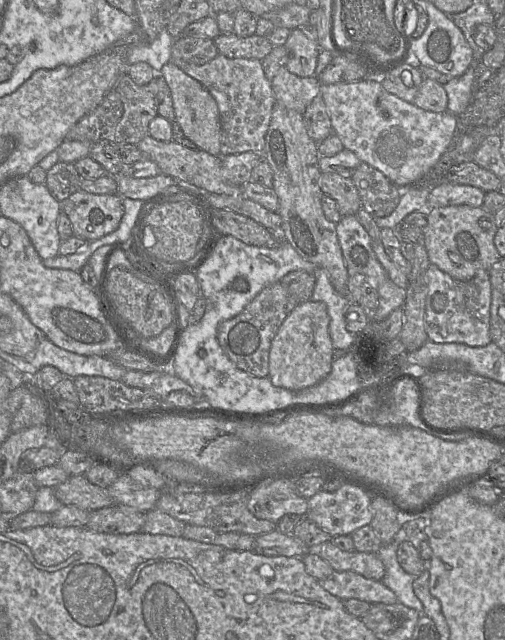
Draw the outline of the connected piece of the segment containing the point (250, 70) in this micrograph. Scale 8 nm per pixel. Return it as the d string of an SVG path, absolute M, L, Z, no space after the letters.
M172 48L172 58L170 62L174 63L190 77L199 81L215 99L220 116L219 156L248 151L262 153L265 146L265 136L270 124L272 110L276 103L276 99L272 90L271 81L265 76L261 60L246 58L233 59L218 54L216 58L204 65L194 65L184 62L179 57L174 57Z

